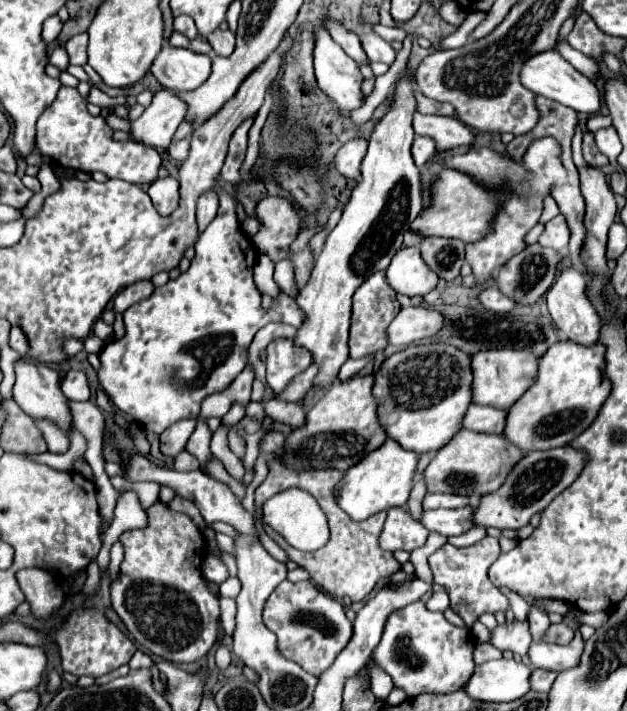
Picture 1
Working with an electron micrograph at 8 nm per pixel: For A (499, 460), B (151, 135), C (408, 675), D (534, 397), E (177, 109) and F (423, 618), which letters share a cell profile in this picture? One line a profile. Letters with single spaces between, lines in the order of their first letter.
A
B E
C F
D

